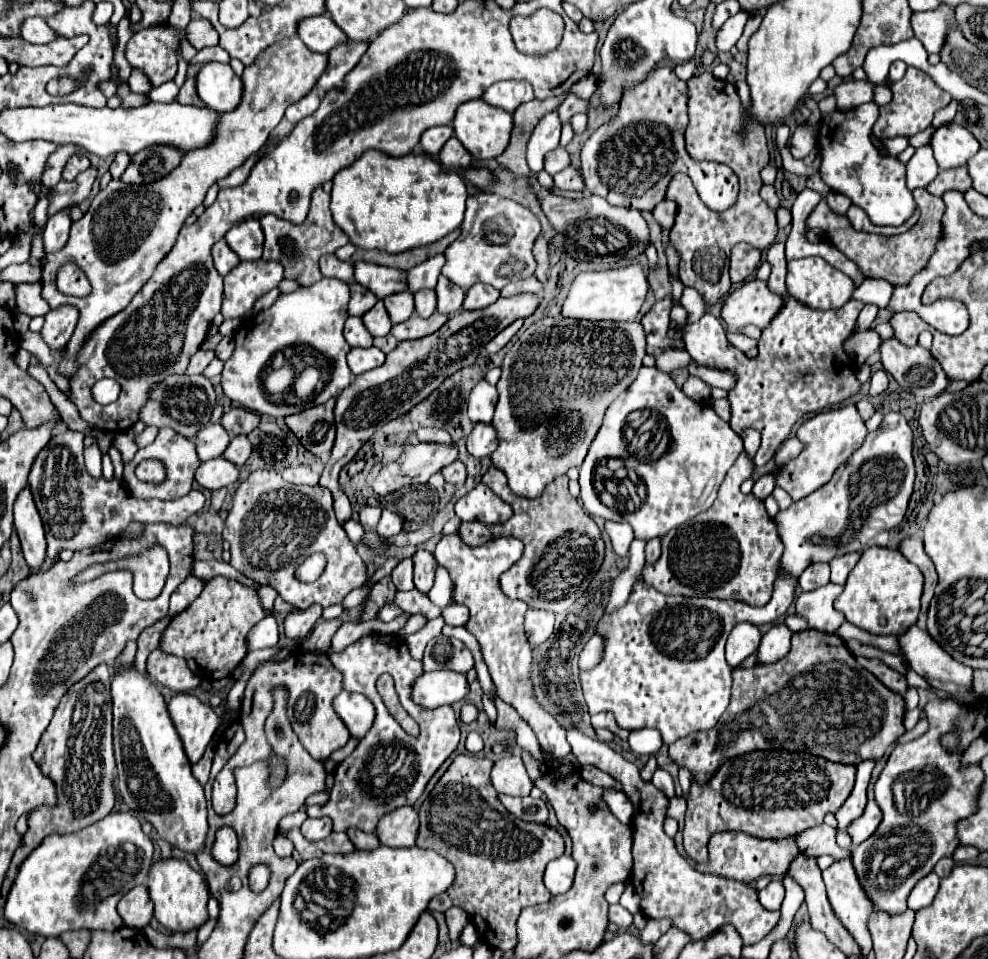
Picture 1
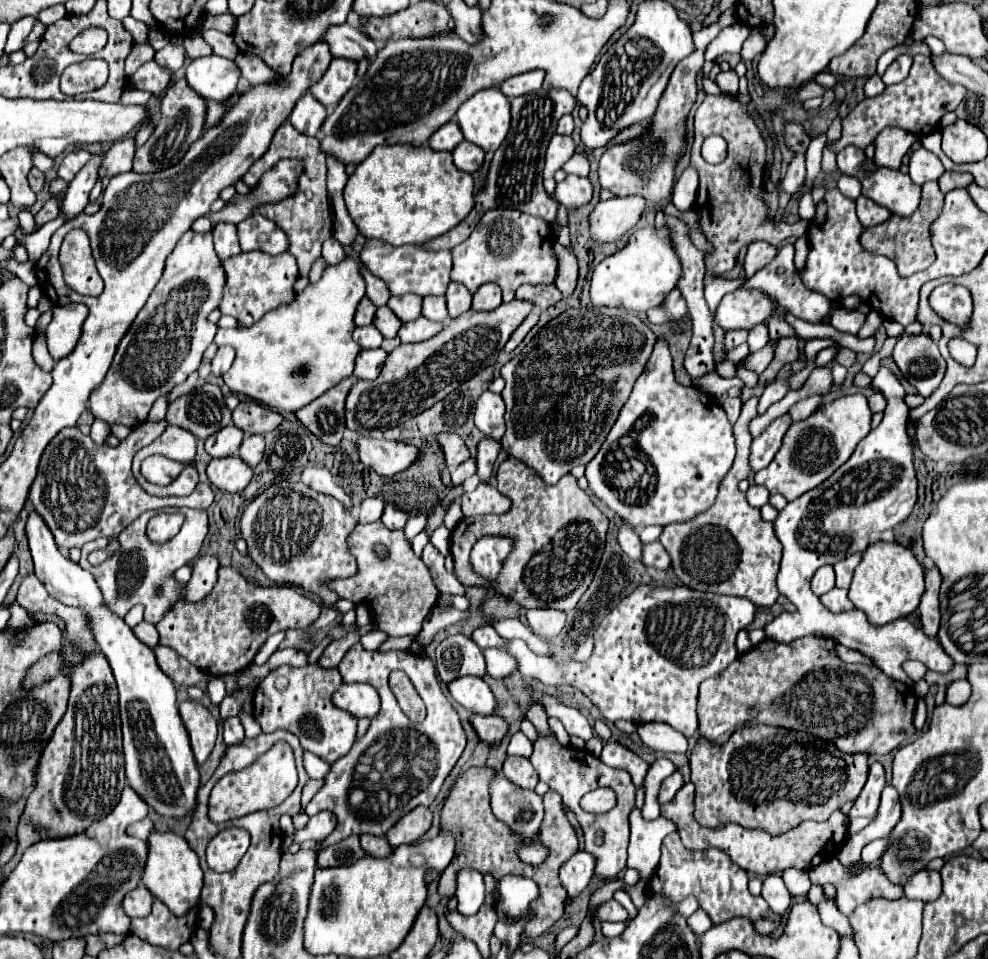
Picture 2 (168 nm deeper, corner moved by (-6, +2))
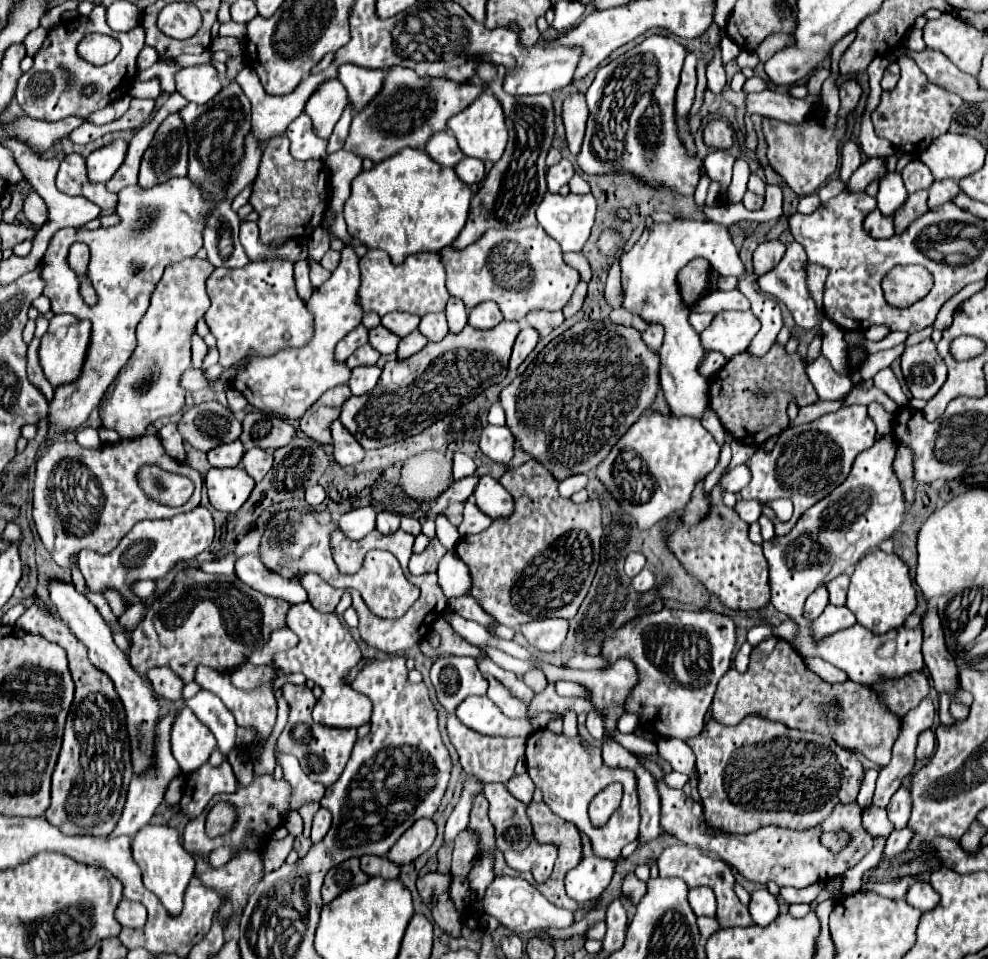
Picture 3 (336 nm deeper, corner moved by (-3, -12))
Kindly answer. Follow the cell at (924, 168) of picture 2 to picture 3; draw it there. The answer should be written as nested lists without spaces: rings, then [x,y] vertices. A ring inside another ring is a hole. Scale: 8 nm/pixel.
[[[918,159],[910,161],[910,163],[904,167],[902,179],[904,179],[904,185],[906,185],[906,189],[908,189],[910,193],[916,193],[916,191],[920,191],[920,189],[928,189],[928,187],[934,183],[934,177],[932,177],[932,173],[928,171],[928,167],[926,167],[922,161],[918,161]]]

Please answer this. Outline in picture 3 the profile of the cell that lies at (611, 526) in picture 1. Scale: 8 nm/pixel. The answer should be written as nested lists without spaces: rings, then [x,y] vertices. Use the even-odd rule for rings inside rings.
[[[628,553],[626,557],[626,565],[624,565],[624,571],[628,577],[634,577],[636,573],[642,571],[642,567],[646,565],[646,559],[642,553]]]

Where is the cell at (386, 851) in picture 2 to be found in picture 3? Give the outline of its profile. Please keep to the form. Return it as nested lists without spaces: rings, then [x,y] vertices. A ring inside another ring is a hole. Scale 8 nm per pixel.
[[[364,855],[364,857],[360,857],[360,865],[362,865],[362,871],[368,873],[370,877],[396,879],[400,875],[400,867],[396,863],[392,863],[390,859],[386,859],[386,857]]]

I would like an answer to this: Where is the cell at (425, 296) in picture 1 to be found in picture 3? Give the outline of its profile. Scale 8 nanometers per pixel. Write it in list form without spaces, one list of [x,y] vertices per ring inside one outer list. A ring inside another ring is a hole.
[[[428,313],[422,317],[418,325],[420,333],[428,337],[428,341],[442,341],[448,335],[448,323],[444,313]]]

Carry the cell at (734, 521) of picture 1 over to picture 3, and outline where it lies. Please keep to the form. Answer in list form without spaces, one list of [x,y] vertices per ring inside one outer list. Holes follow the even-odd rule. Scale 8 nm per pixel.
[[[718,481],[714,489],[708,493],[708,515],[696,523],[696,525],[680,525],[668,539],[668,549],[674,553],[674,557],[682,563],[688,575],[696,577],[706,591],[716,595],[720,603],[728,609],[740,609],[740,611],[750,611],[750,609],[762,609],[770,603],[770,577],[768,577],[768,561],[762,553],[762,547],[752,543],[748,539],[748,523],[744,523],[732,507],[726,507],[722,501],[724,487]]]

